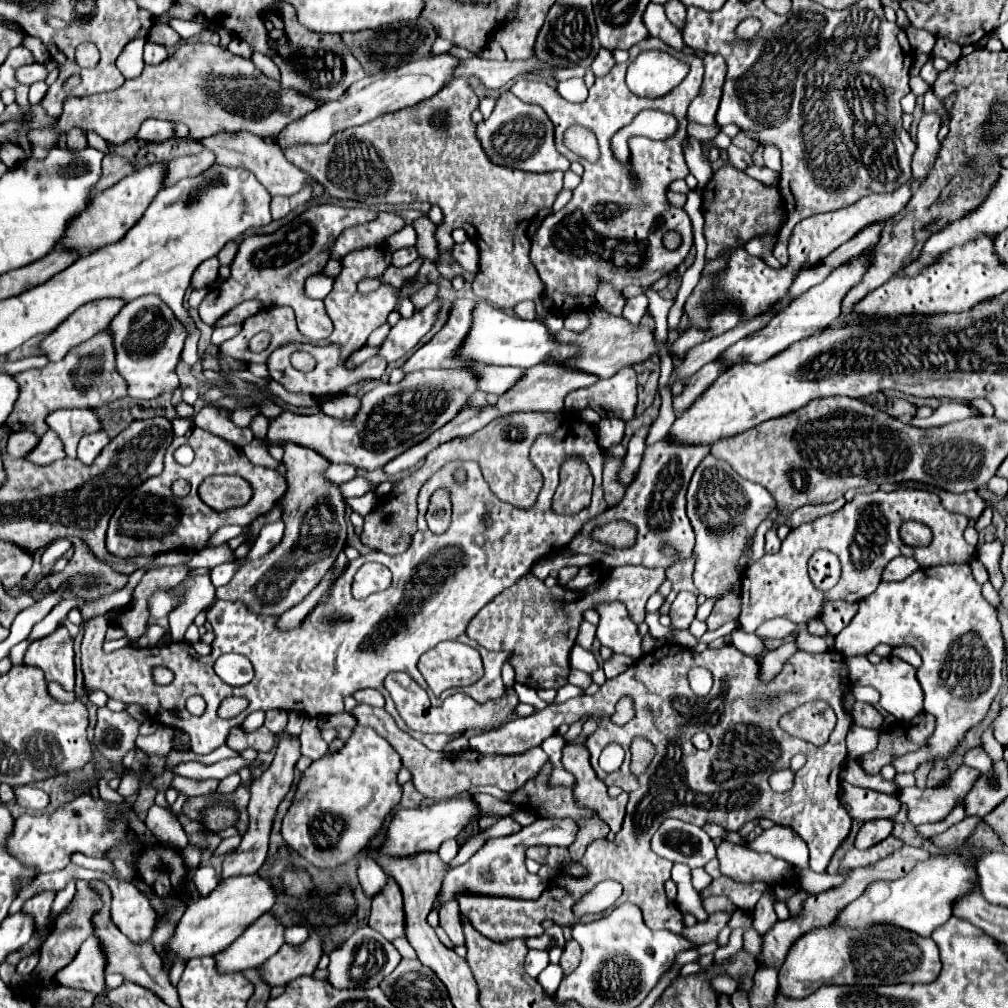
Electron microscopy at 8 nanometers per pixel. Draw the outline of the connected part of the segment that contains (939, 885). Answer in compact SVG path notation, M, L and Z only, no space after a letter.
M930 856L926 862L920 862L908 876L900 880L880 880L872 882L860 898L850 902L836 916L836 926L864 930L868 926L890 924L912 930L922 938L928 938L932 930L942 926L952 916L952 904L964 894L974 890L976 882L976 858L970 862L958 856Z

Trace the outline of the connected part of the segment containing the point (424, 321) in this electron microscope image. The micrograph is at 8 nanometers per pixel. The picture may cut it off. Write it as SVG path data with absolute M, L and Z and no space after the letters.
M432 302L424 310L416 312L412 318L400 318L400 322L390 330L388 340L380 348L380 356L388 362L398 362L412 352L412 348L420 342L420 338L432 328L436 320L438 304Z

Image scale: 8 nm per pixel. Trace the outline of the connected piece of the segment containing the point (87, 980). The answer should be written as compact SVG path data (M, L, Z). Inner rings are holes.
M90 936L78 950L76 958L58 970L54 980L60 986L72 990L84 990L92 994L102 994L104 990L104 954L94 936Z

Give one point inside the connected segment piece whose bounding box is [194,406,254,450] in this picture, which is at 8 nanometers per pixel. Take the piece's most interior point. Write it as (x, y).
(214, 420)

